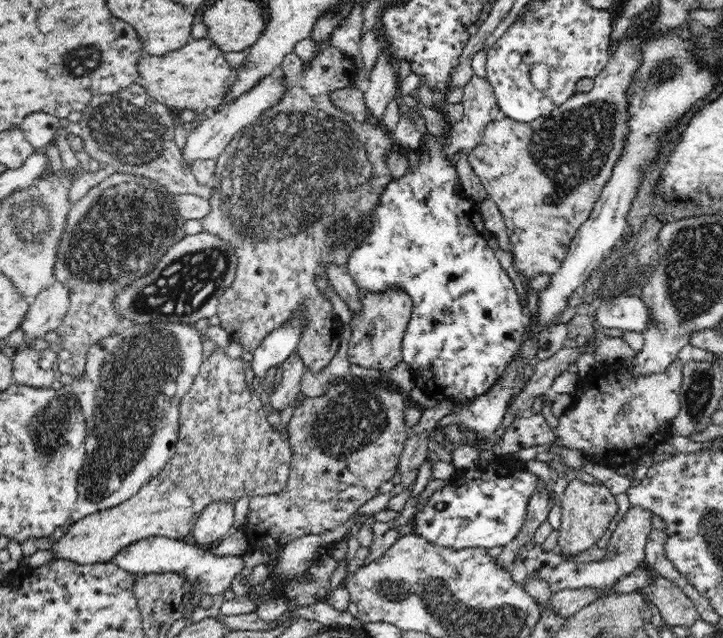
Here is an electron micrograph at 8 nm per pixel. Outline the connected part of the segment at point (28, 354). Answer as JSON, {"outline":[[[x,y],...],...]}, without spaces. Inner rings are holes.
{"outline":[[[23,346],[11,354],[14,381],[17,385],[32,388],[50,388],[55,382],[55,369],[43,370],[40,367],[42,350],[33,346]]]}

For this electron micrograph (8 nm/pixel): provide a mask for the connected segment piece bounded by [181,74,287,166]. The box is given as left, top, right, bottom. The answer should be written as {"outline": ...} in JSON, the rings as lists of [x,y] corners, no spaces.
{"outline":[[[266,74],[250,90],[242,92],[238,98],[230,100],[226,105],[222,105],[208,119],[198,124],[193,131],[188,132],[186,145],[183,152],[181,152],[184,155],[183,158],[186,165],[191,166],[192,162],[197,159],[217,160],[236,134],[256,122],[265,110],[272,108],[277,102],[281,101],[286,89],[285,76],[283,74],[279,78],[272,77],[271,74]]]}

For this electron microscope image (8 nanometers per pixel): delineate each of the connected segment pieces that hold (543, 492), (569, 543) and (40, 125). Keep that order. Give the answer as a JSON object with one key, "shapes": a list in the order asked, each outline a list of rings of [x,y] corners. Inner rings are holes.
{"shapes":[[[[536,474],[537,488],[535,494],[531,497],[528,504],[526,520],[518,533],[518,536],[511,540],[507,545],[504,545],[504,552],[497,558],[497,562],[501,562],[503,566],[511,567],[512,558],[518,554],[518,549],[530,543],[534,533],[539,529],[540,525],[548,522],[548,514],[552,509],[554,491],[547,490],[546,483],[543,478]]],[[[579,478],[573,479],[568,484],[560,505],[562,506],[560,533],[554,551],[563,560],[574,560],[582,552],[595,548],[619,510],[615,496],[608,488],[604,485],[586,483]]],[[[46,113],[29,114],[19,126],[26,135],[27,141],[36,150],[45,150],[53,145],[62,130],[60,119]]]]}

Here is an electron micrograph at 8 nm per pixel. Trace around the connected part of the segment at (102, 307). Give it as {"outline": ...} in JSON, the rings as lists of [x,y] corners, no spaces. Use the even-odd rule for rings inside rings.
{"outline":[[[116,171],[91,188],[77,203],[71,205],[52,270],[54,279],[68,287],[69,309],[63,318],[63,324],[44,336],[51,344],[57,344],[72,354],[62,366],[64,372],[76,378],[83,375],[89,348],[103,338],[116,334],[114,330],[124,320],[113,306],[113,300],[135,280],[147,275],[166,254],[166,250],[178,240],[176,230],[180,218],[173,196],[174,194],[163,186],[160,188],[160,184],[155,180]]]}

